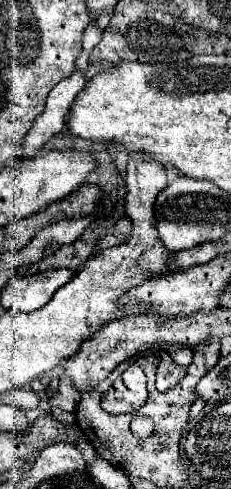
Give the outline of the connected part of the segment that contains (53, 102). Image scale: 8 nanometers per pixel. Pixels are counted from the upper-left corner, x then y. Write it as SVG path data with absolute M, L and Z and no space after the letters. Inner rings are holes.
M73 73L71 77L63 79L61 83L57 83L49 97L47 97L47 105L45 111L37 117L37 121L33 123L31 131L25 137L25 151L23 157L31 159L39 153L39 149L57 133L63 131L65 127L65 115L75 99L75 95L85 87L85 77L83 73Z

